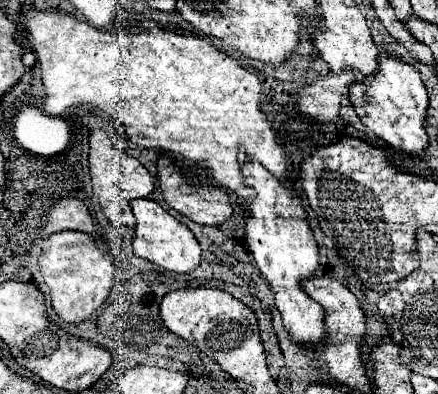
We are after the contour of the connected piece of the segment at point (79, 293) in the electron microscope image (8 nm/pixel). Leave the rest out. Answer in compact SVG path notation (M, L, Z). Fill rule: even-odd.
M61 231L47 237L43 241L39 267L45 283L49 285L51 307L67 323L85 321L95 309L101 307L101 303L105 301L105 297L113 287L115 267L113 257L109 255L109 247L101 241L95 241L87 233Z

